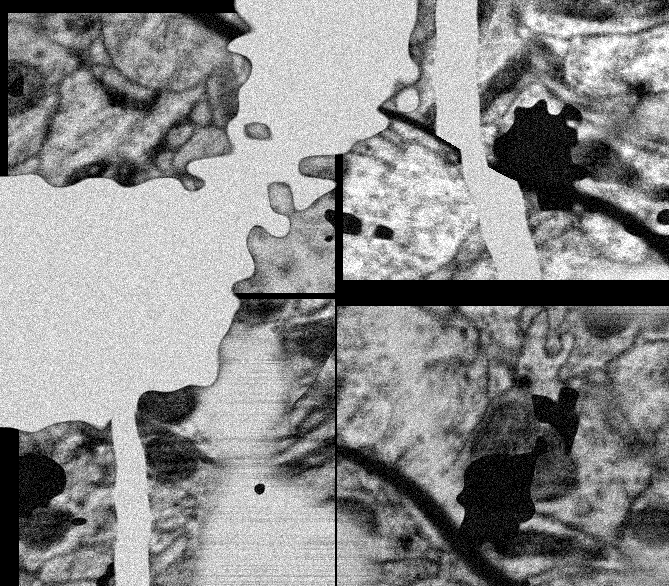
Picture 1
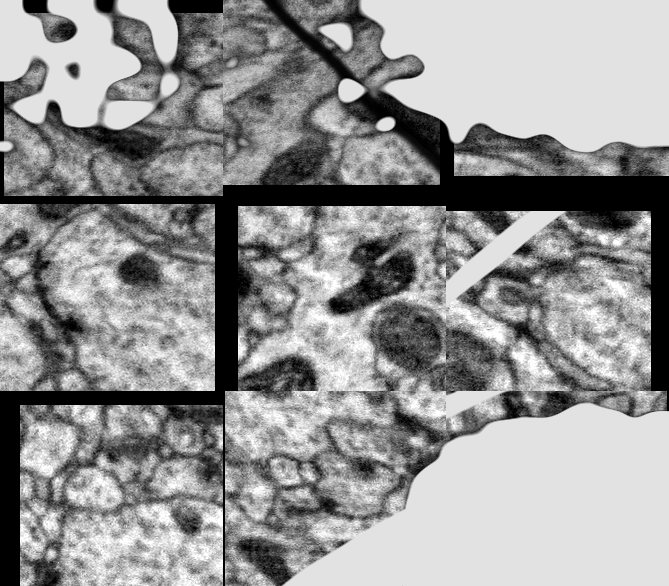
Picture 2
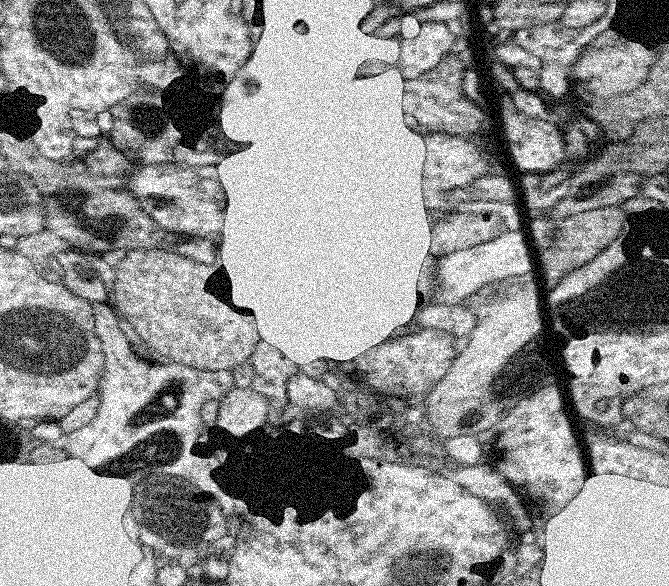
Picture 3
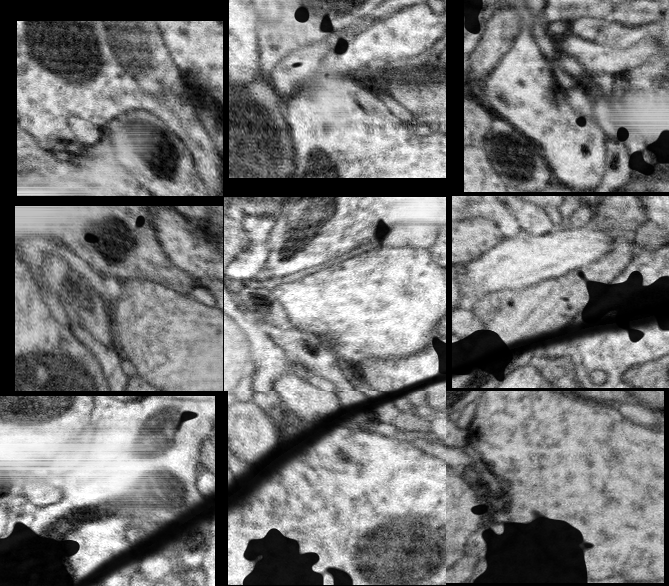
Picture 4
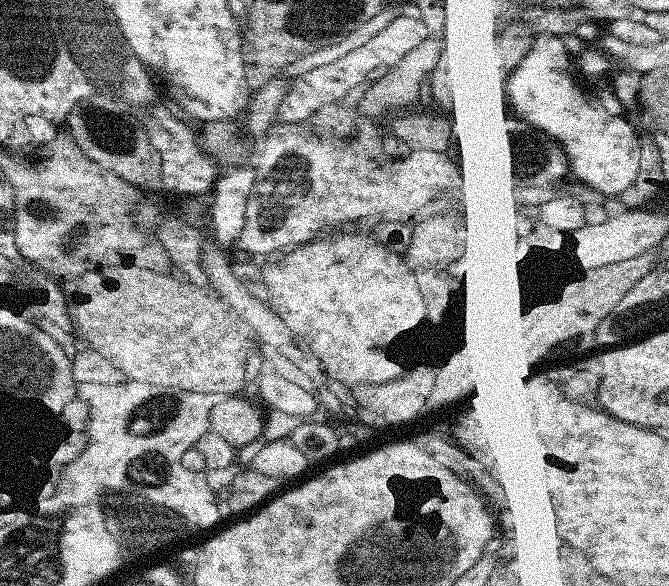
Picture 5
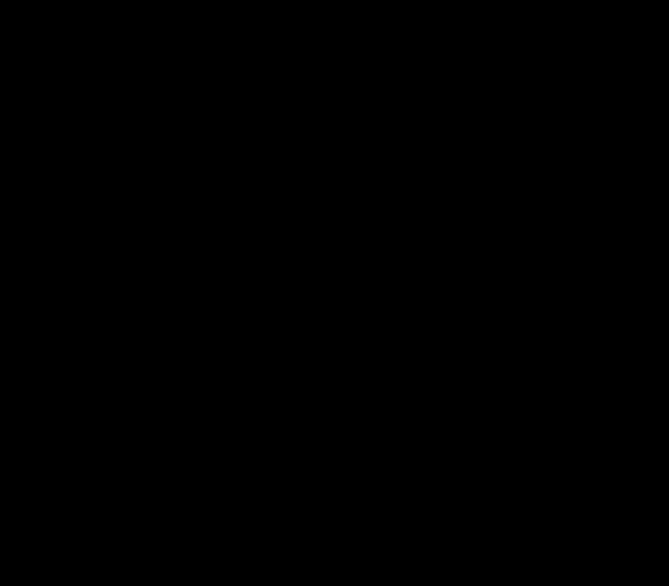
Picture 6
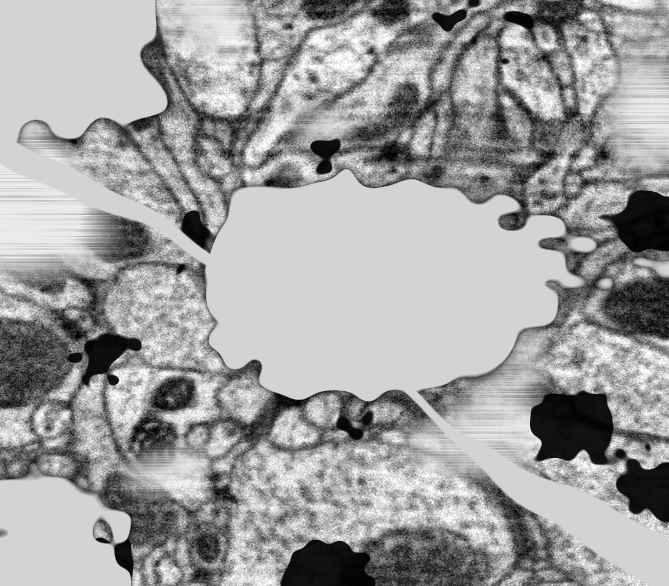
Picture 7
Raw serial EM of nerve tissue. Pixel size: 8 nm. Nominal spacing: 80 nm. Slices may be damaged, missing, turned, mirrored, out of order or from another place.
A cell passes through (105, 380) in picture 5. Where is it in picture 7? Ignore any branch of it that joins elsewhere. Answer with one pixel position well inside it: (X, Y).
(140, 517)

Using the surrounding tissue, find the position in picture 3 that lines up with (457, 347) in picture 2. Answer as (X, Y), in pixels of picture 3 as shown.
(47, 327)

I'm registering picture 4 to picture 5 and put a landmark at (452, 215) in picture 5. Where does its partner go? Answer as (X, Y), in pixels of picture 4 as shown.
(484, 212)

